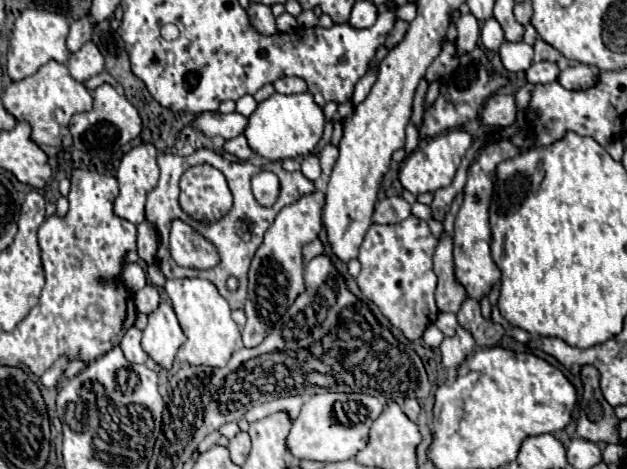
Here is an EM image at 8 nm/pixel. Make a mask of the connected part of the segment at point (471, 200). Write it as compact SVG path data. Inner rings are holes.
M498 139L496 143L490 143L484 149L484 153L474 161L472 175L468 171L468 181L464 187L464 203L454 221L454 237L452 237L452 241L454 241L454 275L456 275L456 281L466 289L466 295L476 301L486 297L492 291L492 287L500 281L500 271L490 257L492 233L490 233L490 223L488 223L494 169L500 161L510 159L518 153L520 153L520 149L516 149L508 139Z

